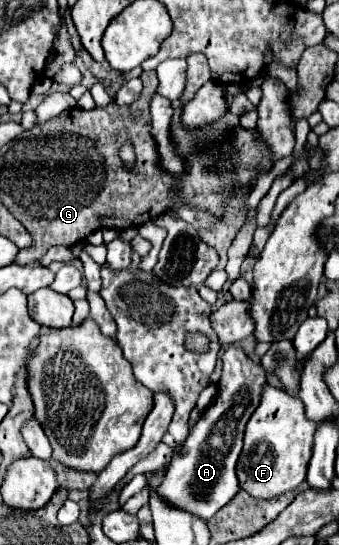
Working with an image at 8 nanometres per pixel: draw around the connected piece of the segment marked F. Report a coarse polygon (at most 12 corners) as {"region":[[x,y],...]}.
{"region":[[266,384],[246,424],[240,488],[274,498],[306,478],[316,424]]}

